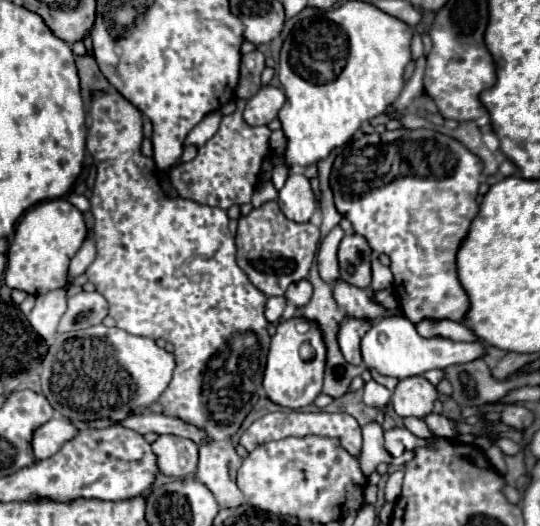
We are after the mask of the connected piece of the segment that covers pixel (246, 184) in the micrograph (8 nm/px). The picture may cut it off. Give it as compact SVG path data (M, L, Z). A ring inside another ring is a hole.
M236 98L236 112L230 116L222 116L218 132L198 148L198 154L190 162L182 162L174 170L170 170L170 182L178 190L182 198L194 200L198 204L218 206L228 210L232 204L248 204L254 186L258 182L262 158L268 156L268 126L248 126L242 118L242 110L246 106L244 98Z

